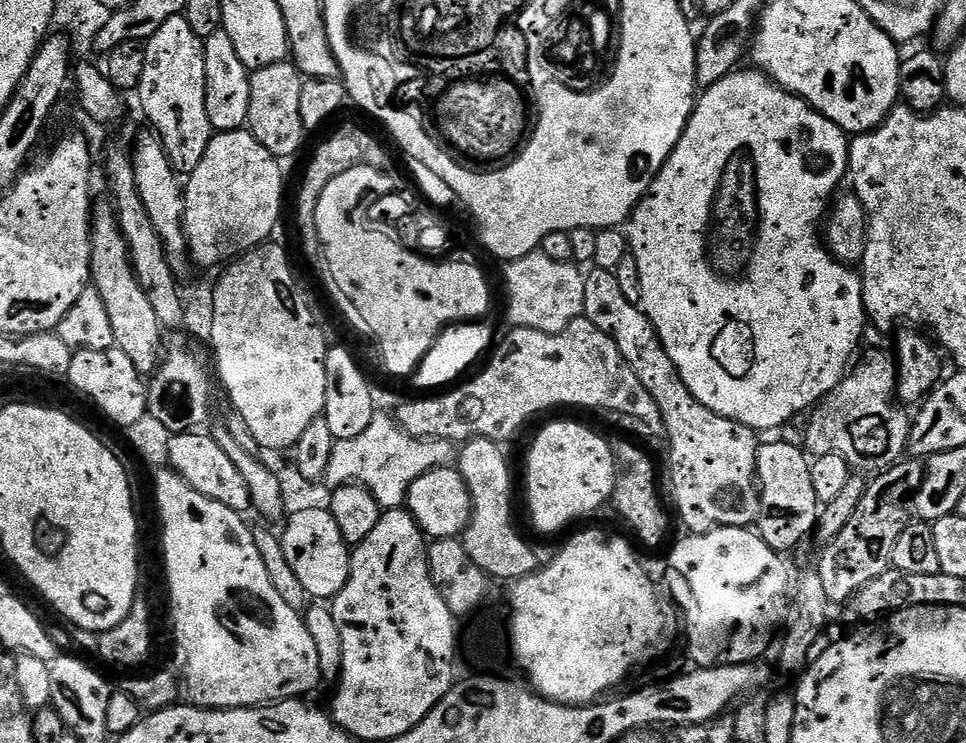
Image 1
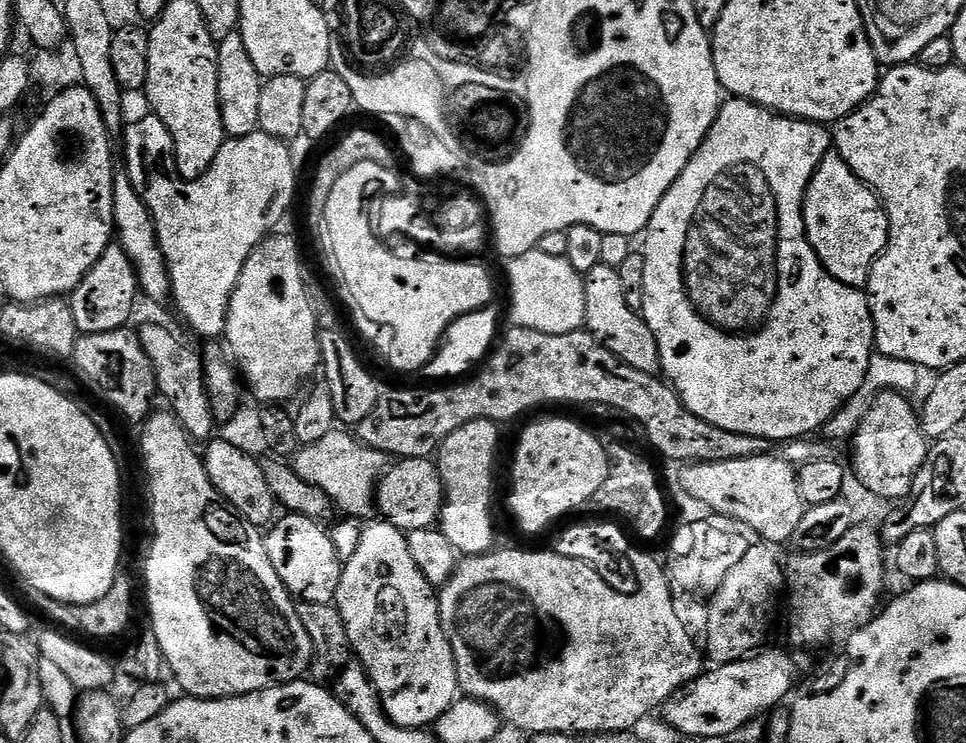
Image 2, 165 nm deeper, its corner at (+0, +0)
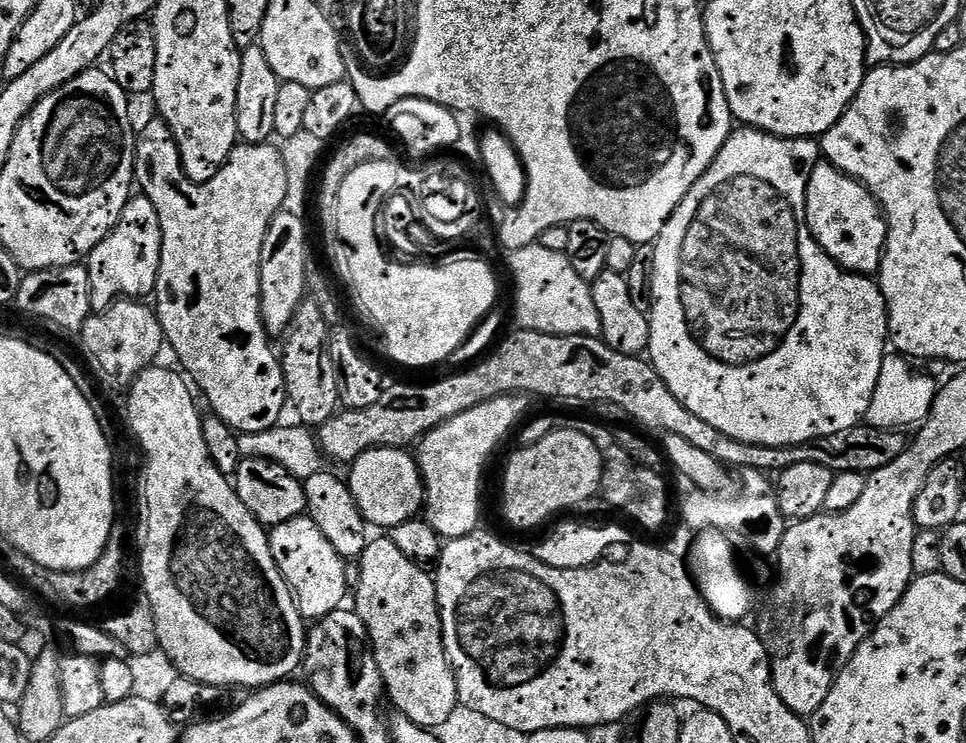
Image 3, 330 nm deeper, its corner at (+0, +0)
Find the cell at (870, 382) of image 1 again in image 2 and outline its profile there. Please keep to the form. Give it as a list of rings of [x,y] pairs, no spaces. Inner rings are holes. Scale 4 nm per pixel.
[[[883,392],[868,407],[850,440],[857,478],[884,500],[907,501],[913,495],[916,475],[928,464],[930,440],[920,426],[917,409],[912,409],[908,400],[911,399],[899,392]]]

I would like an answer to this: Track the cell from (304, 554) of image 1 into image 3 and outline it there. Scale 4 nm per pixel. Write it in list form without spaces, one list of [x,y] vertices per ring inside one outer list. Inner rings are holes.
[[[307,514],[275,525],[268,532],[268,545],[280,577],[292,594],[292,603],[305,621],[321,620],[326,614],[337,611],[343,605],[340,603],[343,602],[344,595],[347,592],[349,595],[350,592],[350,576],[344,573],[346,561],[337,554],[334,546],[330,546],[330,542],[326,542],[322,530],[314,526]]]

